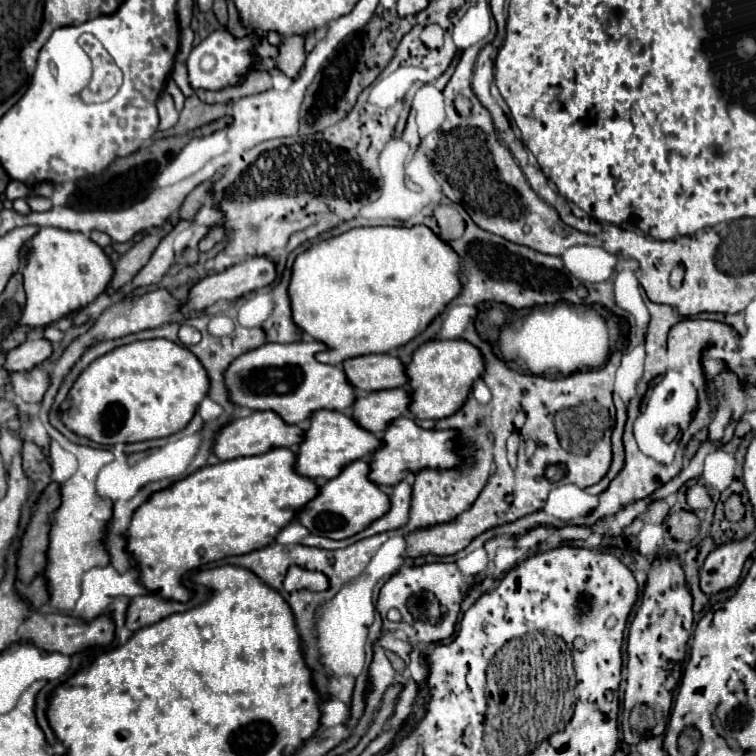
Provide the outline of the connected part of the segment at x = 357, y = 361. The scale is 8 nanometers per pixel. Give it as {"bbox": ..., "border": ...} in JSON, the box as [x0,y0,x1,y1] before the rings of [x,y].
{"bbox":[342,354,406,390],"border":[[[368,354],[342,362],[344,374],[356,390],[386,390],[406,384],[402,362],[392,354]]]}

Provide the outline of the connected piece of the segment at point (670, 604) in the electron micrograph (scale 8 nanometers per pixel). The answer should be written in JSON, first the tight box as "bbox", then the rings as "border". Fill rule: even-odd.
{"bbox":[622,556,694,744],"border":[[[678,556],[656,558],[648,570],[640,608],[634,614],[628,634],[628,678],[624,694],[622,730],[624,742],[636,744],[650,736],[660,736],[666,730],[672,706],[672,692],[664,686],[668,674],[678,666],[688,651],[688,640],[694,624],[693,599],[682,562]]]}

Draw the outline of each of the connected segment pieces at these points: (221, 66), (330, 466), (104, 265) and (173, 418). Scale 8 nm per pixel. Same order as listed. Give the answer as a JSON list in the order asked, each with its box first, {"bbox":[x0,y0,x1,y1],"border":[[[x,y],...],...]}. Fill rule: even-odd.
[{"bbox":[186,30,254,90],"border":[[[216,30],[212,32],[206,40],[202,40],[198,46],[192,48],[188,60],[186,60],[186,68],[188,68],[188,84],[192,90],[198,88],[206,88],[206,90],[220,90],[224,86],[232,86],[240,76],[248,74],[248,68],[252,64],[252,56],[248,54],[254,46],[254,38],[242,38],[236,40],[228,34],[228,30]],[[208,54],[208,70],[200,68],[200,60],[202,56]]]},{"bbox":[294,410,380,480],"border":[[[318,410],[316,414],[312,414],[310,426],[306,428],[306,434],[298,446],[294,468],[300,476],[330,480],[336,474],[340,474],[340,470],[348,462],[354,462],[356,458],[372,454],[372,450],[376,450],[378,446],[380,446],[380,440],[374,434],[360,428],[350,416],[334,410]]]},{"bbox":[20,228,114,328],"border":[[[40,228],[38,234],[28,242],[28,262],[22,268],[26,306],[20,322],[44,328],[70,314],[88,308],[98,296],[102,296],[110,280],[114,278],[114,262],[90,236],[82,232],[62,230],[62,228]]]},{"bbox":[60,340,208,446],"border":[[[136,340],[132,344],[114,348],[112,352],[96,358],[74,380],[72,390],[60,406],[60,420],[68,430],[84,436],[102,446],[114,446],[118,442],[142,442],[152,438],[166,438],[182,430],[194,416],[196,406],[208,392],[208,376],[200,360],[186,348],[168,340]]]}]

